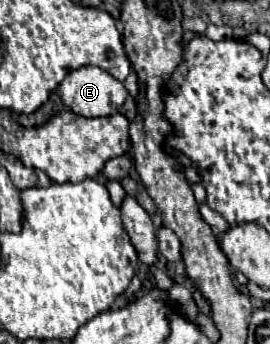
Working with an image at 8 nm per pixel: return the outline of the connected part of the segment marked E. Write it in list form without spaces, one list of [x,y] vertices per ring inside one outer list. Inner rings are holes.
[[[86,65],[86,67],[70,71],[60,83],[57,92],[64,105],[82,117],[108,117],[114,113],[122,113],[128,121],[136,117],[136,103],[126,91],[126,87],[100,67]]]

